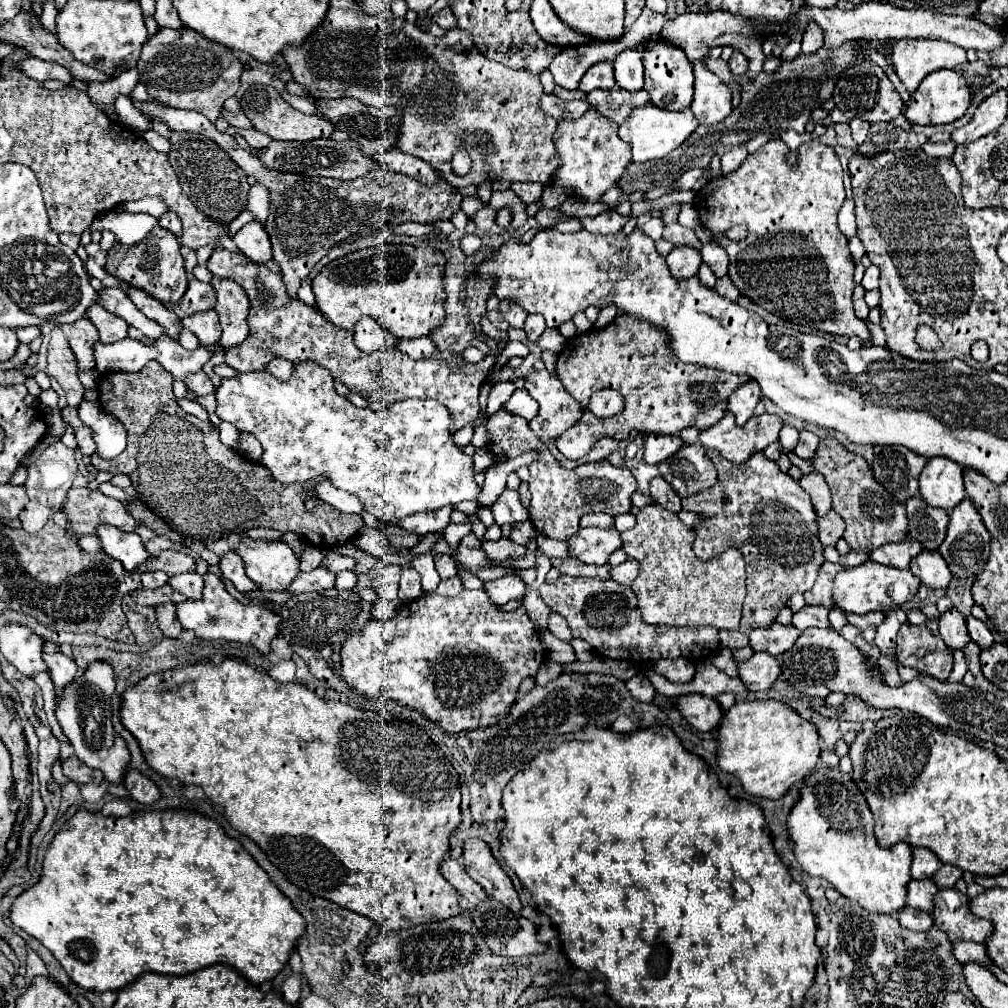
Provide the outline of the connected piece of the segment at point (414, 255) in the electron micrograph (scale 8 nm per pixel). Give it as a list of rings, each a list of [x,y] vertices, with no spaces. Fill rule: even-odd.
[[[383,244],[357,250],[329,262],[311,282],[319,312],[337,328],[353,332],[359,316],[369,314],[397,338],[421,338],[439,328],[445,320],[441,286],[445,256],[437,248],[413,248],[407,244]],[[377,258],[377,274],[375,274]]]

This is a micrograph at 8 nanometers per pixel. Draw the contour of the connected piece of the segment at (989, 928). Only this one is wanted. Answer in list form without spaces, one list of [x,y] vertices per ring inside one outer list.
[[[955,889],[939,890],[935,896],[933,918],[937,928],[951,932],[961,940],[973,940],[985,944],[987,938],[995,932],[993,924],[977,918],[971,912],[969,900],[962,902],[961,895]]]

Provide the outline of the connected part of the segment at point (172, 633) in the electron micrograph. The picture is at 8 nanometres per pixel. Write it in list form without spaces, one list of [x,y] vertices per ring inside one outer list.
[[[159,604],[159,606],[155,606],[155,614],[157,614],[157,624],[159,624],[161,632],[167,638],[177,638],[183,628],[175,616],[175,604]]]

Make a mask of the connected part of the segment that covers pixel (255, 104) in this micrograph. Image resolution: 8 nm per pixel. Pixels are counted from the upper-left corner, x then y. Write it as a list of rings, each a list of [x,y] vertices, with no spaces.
[[[251,84],[247,88],[247,92],[241,98],[241,108],[247,114],[247,118],[253,122],[255,130],[269,134],[273,140],[299,140],[299,142],[307,142],[313,138],[329,138],[333,132],[333,124],[321,116],[307,116],[299,110],[295,110],[293,106],[289,106],[283,96],[279,94],[279,90],[275,90],[273,86],[267,84]]]

